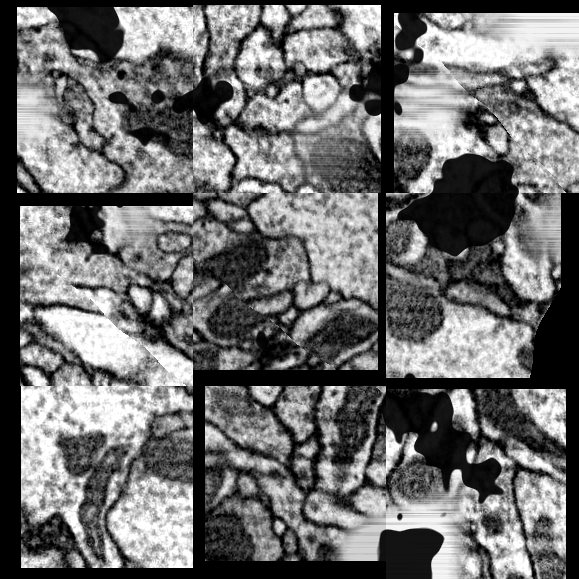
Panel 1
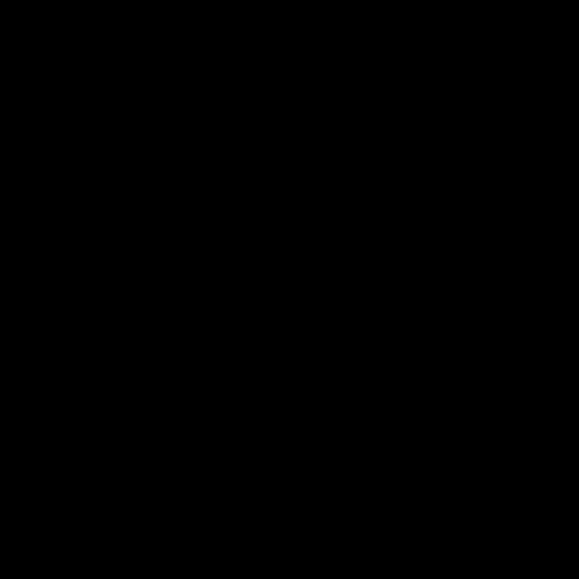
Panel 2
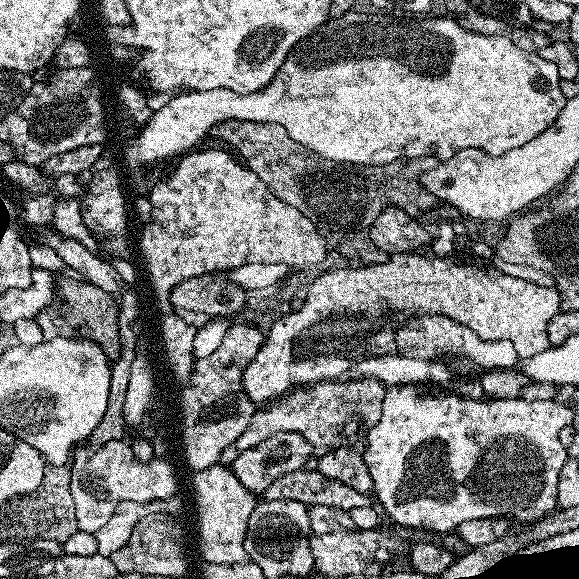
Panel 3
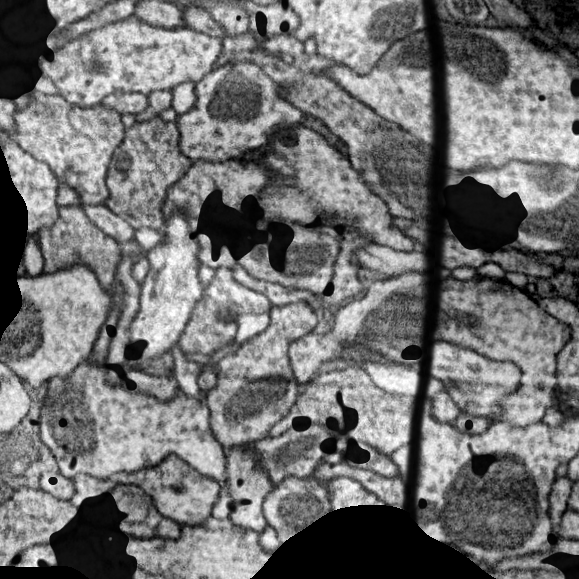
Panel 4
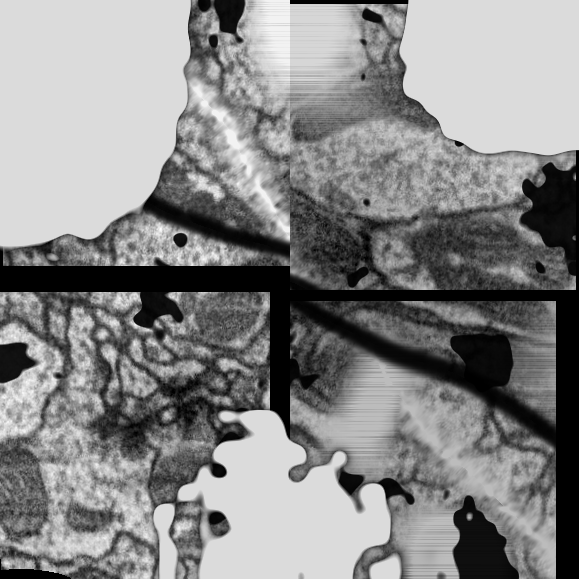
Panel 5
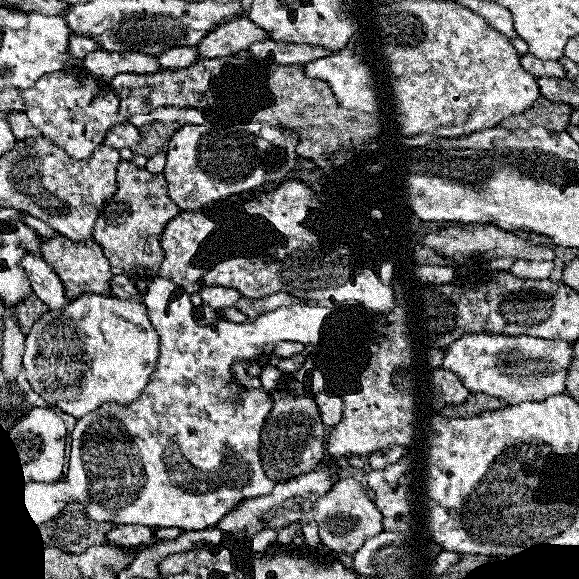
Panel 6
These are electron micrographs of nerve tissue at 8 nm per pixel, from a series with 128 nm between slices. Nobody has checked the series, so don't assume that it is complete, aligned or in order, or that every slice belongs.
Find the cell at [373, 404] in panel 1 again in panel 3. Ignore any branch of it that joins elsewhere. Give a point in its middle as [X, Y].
[343, 93]

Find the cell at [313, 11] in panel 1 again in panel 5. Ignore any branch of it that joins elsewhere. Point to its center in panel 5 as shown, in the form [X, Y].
[451, 418]

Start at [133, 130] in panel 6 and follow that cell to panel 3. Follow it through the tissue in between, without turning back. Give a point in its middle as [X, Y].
[78, 161]

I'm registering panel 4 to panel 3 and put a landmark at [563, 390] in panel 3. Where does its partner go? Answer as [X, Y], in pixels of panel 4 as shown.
[565, 424]

